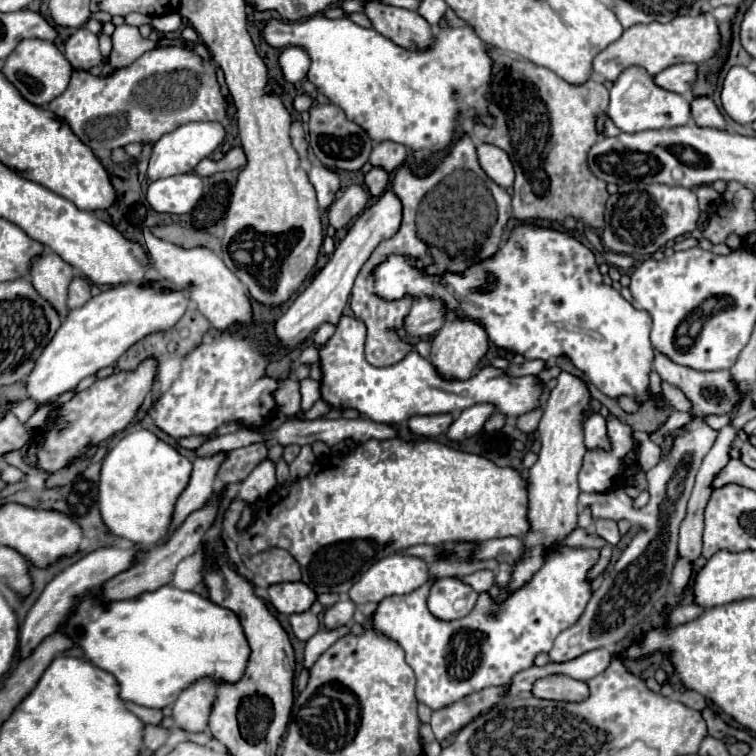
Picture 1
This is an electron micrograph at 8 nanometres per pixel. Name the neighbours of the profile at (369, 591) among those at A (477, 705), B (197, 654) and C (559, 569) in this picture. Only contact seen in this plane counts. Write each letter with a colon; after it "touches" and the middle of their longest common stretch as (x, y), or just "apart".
A: apart
B: apart
C: touches (405, 593)

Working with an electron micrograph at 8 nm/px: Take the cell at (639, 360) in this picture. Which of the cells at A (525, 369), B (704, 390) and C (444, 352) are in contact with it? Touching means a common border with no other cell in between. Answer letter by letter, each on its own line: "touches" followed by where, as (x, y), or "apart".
A: touches (536, 359)
B: touches (652, 360)
C: touches (474, 323)

